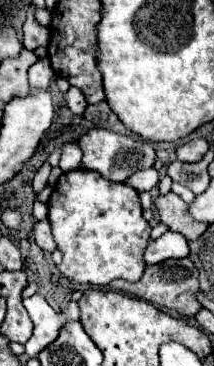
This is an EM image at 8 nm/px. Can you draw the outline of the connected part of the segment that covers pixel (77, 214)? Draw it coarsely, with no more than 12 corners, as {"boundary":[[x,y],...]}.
{"boundary":[[63,173],[49,223],[77,283],[139,281],[151,227],[133,187]]}

